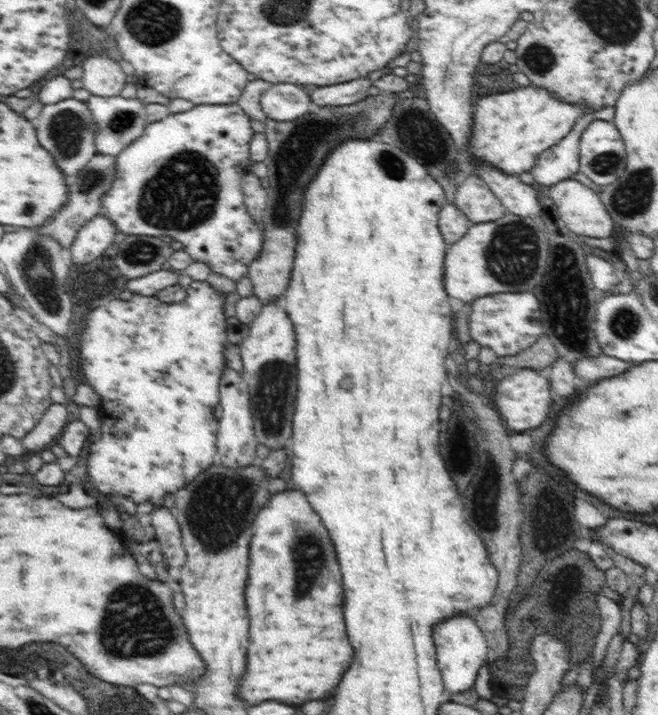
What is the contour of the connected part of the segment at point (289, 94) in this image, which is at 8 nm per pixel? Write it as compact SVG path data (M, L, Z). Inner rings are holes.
M286 82L272 84L262 93L260 104L267 118L278 122L296 120L314 108L304 87Z

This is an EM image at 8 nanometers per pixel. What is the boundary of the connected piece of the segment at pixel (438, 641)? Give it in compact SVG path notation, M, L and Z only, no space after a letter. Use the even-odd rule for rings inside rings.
M460 613L432 627L437 665L446 691L464 694L474 688L478 670L487 659L488 642L472 614Z

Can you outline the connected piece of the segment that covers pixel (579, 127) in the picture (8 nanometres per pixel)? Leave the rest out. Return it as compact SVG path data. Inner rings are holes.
M607 106L580 116L562 140L544 150L537 158L530 171L534 183L545 188L568 180L572 178L572 174L579 172L579 142L582 133L594 120L613 121L614 113L614 106Z

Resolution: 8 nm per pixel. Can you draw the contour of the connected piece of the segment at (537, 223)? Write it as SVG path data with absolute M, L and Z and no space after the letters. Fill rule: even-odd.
M507 213L492 222L473 224L461 240L447 247L444 284L452 298L466 303L496 293L531 292L546 272L548 236L542 220Z

